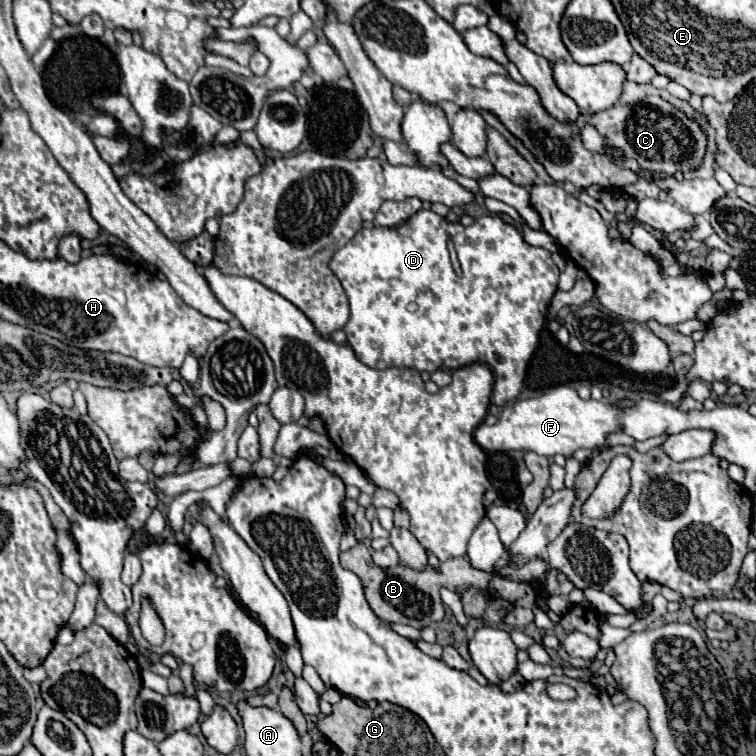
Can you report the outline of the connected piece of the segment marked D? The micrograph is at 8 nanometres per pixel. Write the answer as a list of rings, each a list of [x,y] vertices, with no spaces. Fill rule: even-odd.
[[[422,209],[418,213],[414,213],[412,217],[408,217],[408,221],[400,227],[372,227],[372,229],[360,229],[344,247],[340,247],[334,257],[328,263],[330,271],[340,279],[346,297],[350,301],[350,319],[344,325],[344,333],[348,339],[348,345],[354,349],[356,357],[372,367],[372,369],[386,369],[386,367],[412,367],[418,371],[428,371],[434,373],[438,369],[460,369],[472,363],[486,363],[490,365],[492,373],[494,373],[494,403],[498,407],[514,401],[522,387],[524,387],[524,379],[526,379],[526,367],[530,363],[530,357],[538,345],[538,337],[540,337],[540,329],[546,323],[546,311],[550,305],[550,299],[556,291],[558,285],[558,267],[552,261],[550,253],[540,249],[540,247],[532,247],[522,239],[522,233],[518,227],[504,223],[500,217],[480,217],[476,219],[474,225],[464,227],[460,223],[450,223],[446,217],[440,217],[438,213],[430,211],[430,209]],[[452,255],[456,255],[458,259],[458,269],[454,269],[452,263]]]

